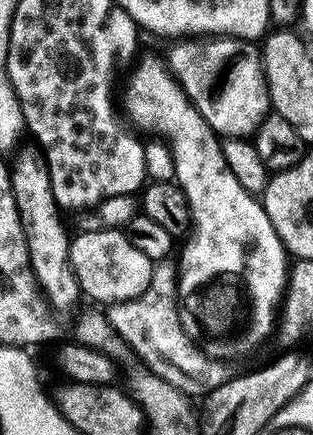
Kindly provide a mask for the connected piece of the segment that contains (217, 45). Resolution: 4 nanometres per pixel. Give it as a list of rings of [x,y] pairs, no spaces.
[[[209,38],[204,42],[188,39],[177,42],[167,55],[167,64],[176,76],[181,88],[188,94],[189,100],[199,110],[199,114],[211,125],[213,131],[221,138],[249,138],[256,133],[258,127],[270,115],[269,85],[265,83],[265,66],[263,52],[256,43],[236,38]]]

